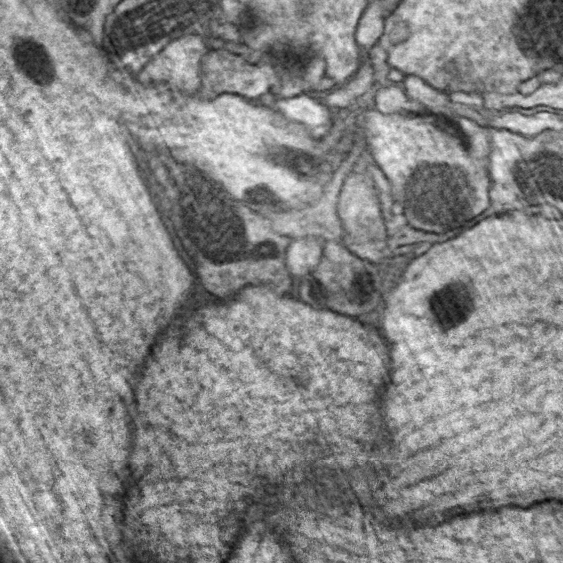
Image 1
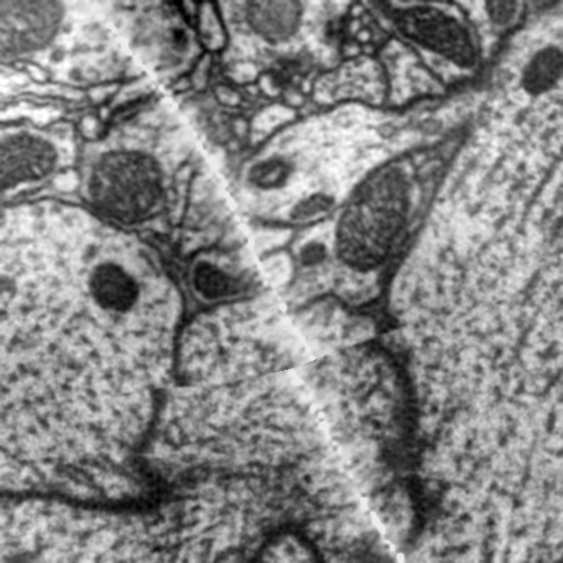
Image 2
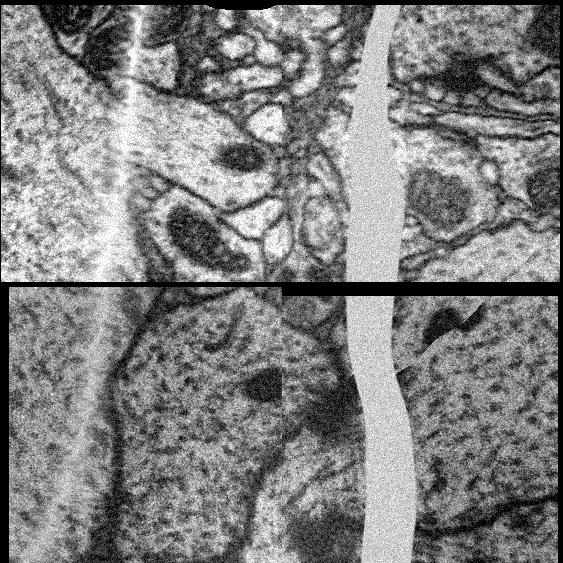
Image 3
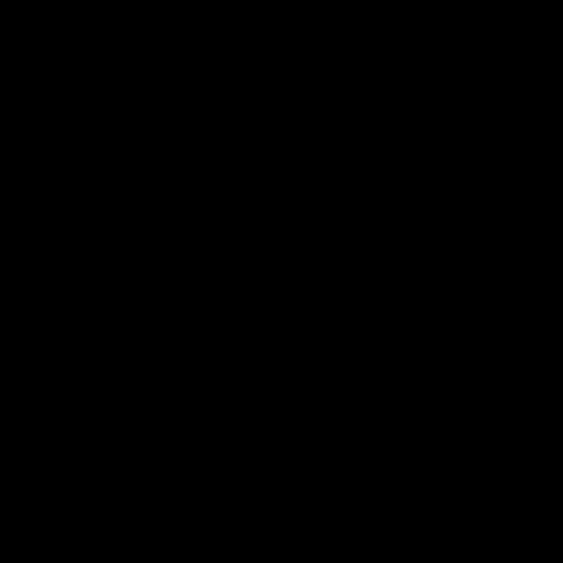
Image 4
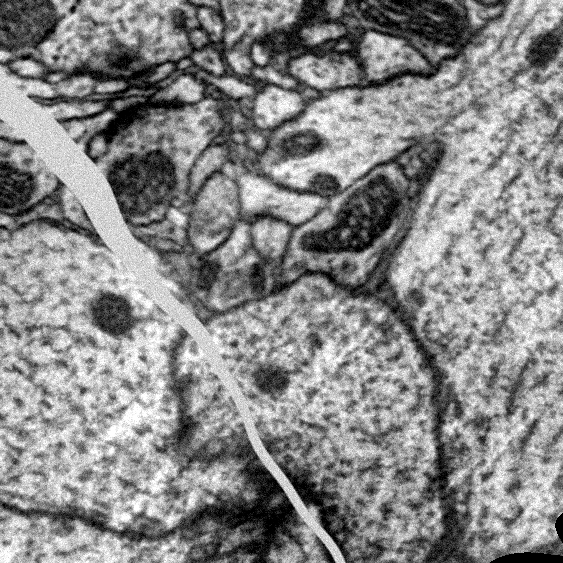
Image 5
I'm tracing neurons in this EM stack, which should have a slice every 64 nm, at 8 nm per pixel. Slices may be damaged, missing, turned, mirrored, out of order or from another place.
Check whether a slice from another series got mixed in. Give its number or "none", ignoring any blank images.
none

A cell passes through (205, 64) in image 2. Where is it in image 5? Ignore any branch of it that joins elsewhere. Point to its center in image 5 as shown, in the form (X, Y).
(199, 39)

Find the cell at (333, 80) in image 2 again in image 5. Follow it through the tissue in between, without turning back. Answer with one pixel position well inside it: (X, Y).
(334, 71)

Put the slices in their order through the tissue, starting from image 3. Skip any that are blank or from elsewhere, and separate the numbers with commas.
3, 5, 1, 2

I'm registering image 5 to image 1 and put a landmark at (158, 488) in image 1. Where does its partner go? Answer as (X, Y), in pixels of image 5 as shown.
(408, 485)

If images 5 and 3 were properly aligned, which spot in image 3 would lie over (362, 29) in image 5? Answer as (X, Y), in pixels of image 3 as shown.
(178, 40)

